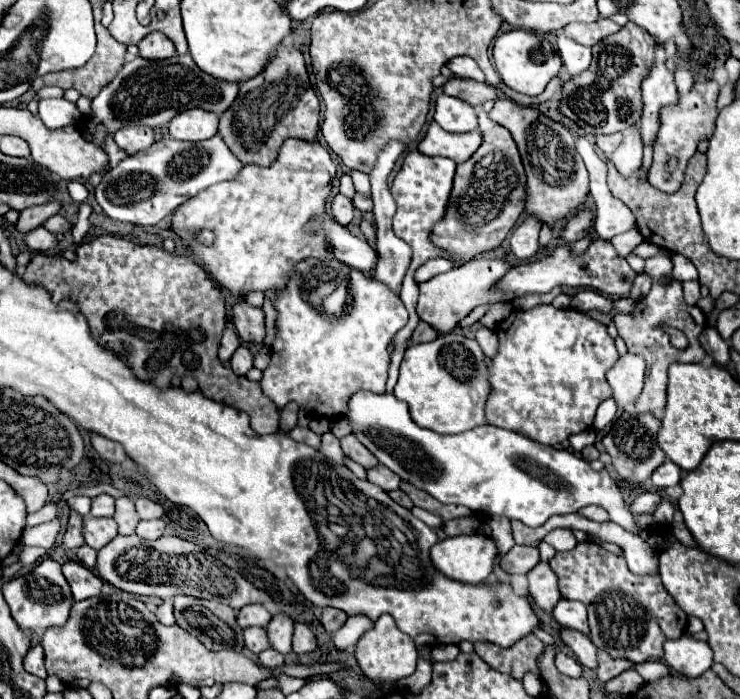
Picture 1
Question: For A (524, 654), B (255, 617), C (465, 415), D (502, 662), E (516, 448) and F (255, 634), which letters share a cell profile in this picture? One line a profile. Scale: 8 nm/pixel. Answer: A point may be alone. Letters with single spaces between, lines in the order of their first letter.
A D
B
C
E
F

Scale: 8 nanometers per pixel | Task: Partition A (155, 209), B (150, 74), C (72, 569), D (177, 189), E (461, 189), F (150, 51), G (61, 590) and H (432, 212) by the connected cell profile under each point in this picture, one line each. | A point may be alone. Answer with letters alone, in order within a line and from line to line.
A D
B
C
E
F
G
H

